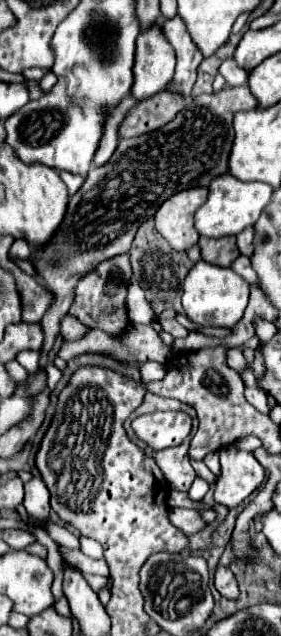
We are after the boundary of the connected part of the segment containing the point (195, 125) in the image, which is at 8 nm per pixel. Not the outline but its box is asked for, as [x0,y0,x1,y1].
[33,85,257,369]

